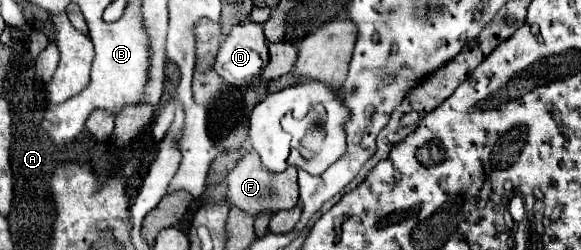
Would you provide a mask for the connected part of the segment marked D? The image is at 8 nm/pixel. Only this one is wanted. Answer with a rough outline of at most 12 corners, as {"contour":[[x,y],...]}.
{"contour":[[244,21],[220,45],[214,69],[244,87],[262,73],[262,25]]}

